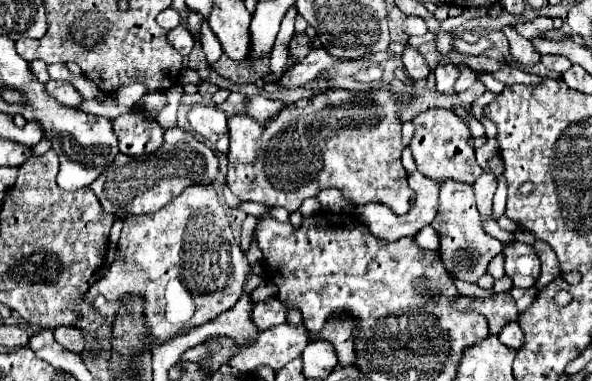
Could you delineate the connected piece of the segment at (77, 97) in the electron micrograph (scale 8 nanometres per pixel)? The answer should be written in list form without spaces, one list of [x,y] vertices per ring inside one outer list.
[[[48,81],[46,89],[48,89],[48,95],[52,95],[54,99],[58,99],[60,103],[70,105],[70,107],[82,105],[82,101],[84,101],[82,95],[70,83],[64,83],[64,81]]]

